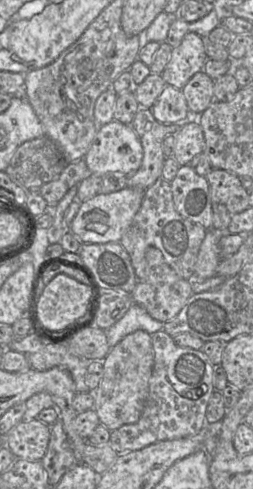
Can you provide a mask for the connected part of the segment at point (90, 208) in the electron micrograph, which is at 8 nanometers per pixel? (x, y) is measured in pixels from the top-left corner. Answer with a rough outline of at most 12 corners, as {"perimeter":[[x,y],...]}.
{"perimeter":[[143,190],[81,203],[70,231],[82,244],[119,242]]}

